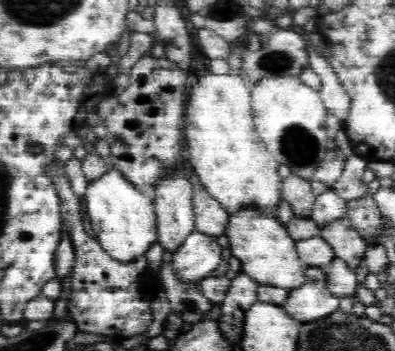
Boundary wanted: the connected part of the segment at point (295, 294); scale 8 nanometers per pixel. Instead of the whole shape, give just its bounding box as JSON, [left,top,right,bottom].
[282,266,339,322]

